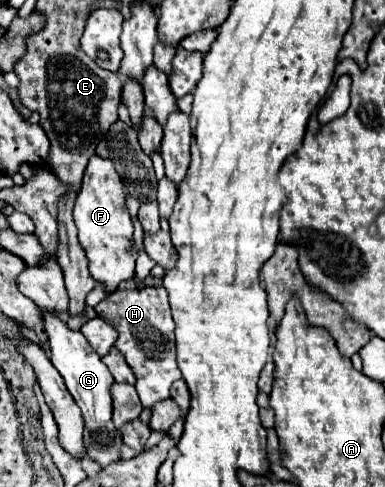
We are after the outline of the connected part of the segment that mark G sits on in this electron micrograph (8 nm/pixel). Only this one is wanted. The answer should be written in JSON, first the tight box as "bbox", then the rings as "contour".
{"bbox":[44,312,122,468],"contour":[[[44,312],[44,330],[50,340],[52,350],[52,364],[62,374],[68,392],[76,400],[76,404],[82,410],[84,418],[84,446],[88,452],[88,458],[98,462],[102,468],[106,468],[112,462],[120,462],[120,446],[122,446],[122,434],[116,430],[112,422],[112,394],[110,386],[114,386],[114,378],[110,376],[110,370],[104,366],[98,354],[90,350],[90,344],[86,342],[86,336],[82,332],[70,330],[58,316]]]}

